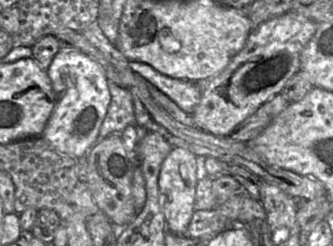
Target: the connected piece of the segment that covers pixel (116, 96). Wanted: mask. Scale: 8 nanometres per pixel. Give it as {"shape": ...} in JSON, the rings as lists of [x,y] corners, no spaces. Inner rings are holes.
{"shape":[[[108,81],[111,101],[106,117],[100,127],[98,141],[110,135],[120,135],[123,130],[135,124],[135,111],[129,88]]]}

